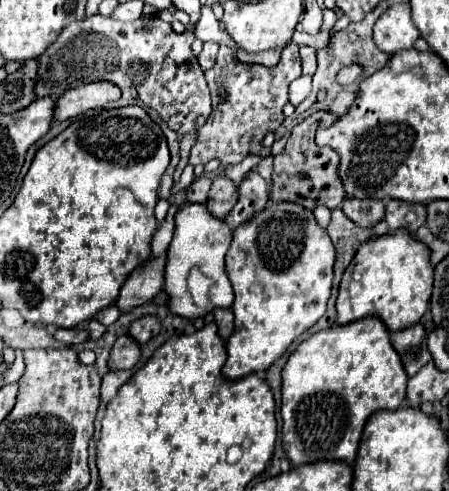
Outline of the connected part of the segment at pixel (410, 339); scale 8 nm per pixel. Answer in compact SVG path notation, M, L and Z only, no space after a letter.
M419 323L399 333L391 333L389 339L409 377L413 377L423 365L431 361L431 353L427 349L427 331Z

